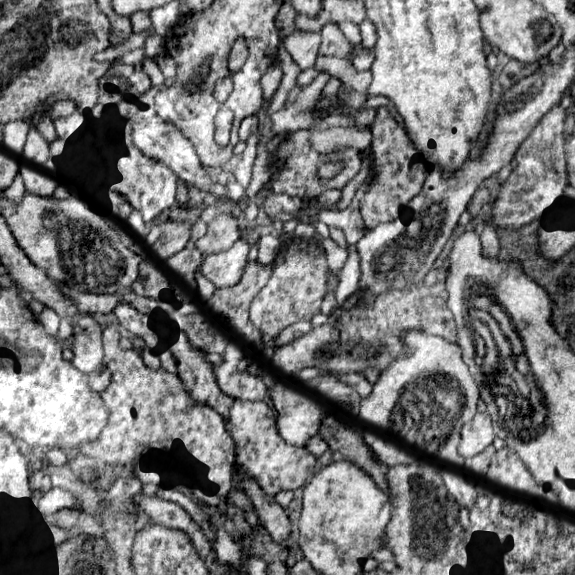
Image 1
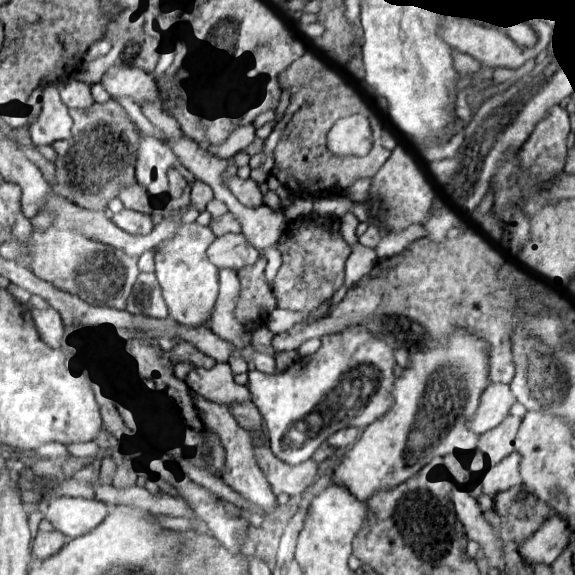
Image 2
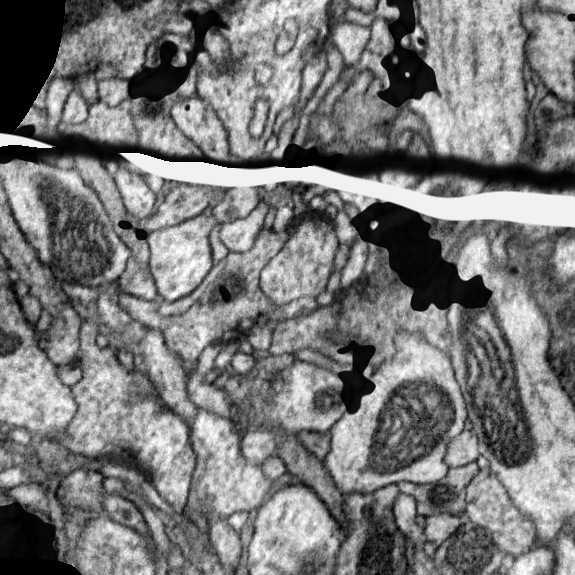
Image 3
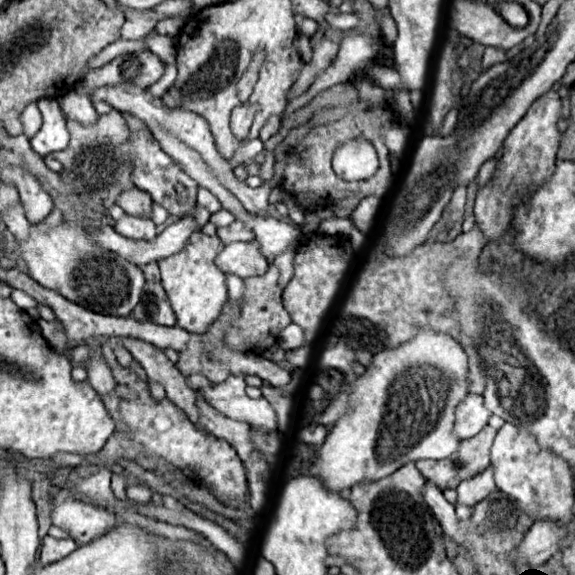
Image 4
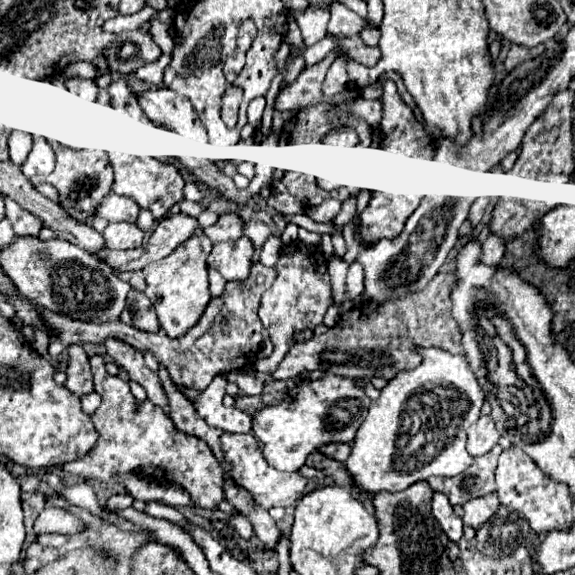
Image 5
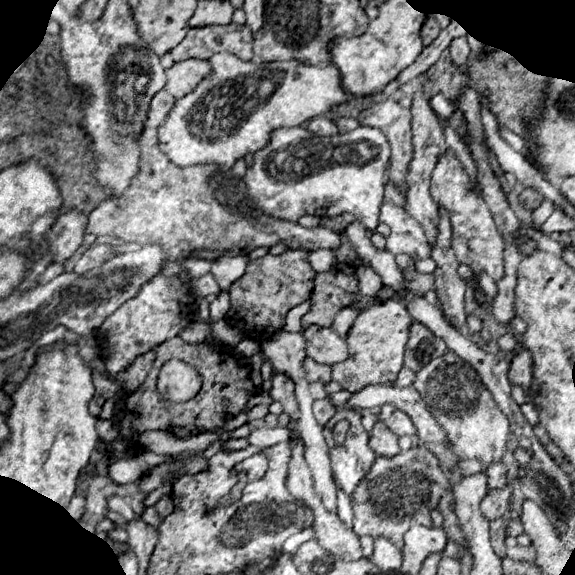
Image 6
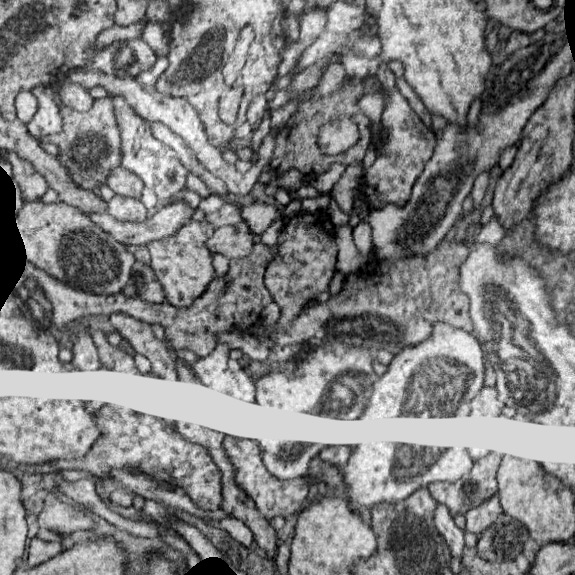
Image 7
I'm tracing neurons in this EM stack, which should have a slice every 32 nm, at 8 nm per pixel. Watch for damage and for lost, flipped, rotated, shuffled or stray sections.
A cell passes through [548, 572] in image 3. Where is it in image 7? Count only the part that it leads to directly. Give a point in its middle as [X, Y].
[561, 559]

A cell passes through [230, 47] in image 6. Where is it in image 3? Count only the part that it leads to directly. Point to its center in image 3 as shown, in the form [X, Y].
[449, 498]

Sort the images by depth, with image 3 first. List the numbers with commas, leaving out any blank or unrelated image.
3, 1, 5, 7, 4, 6, 2

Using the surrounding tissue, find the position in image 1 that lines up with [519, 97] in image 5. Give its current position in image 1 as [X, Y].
[514, 112]

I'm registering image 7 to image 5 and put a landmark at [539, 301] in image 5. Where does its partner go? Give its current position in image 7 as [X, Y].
[543, 279]

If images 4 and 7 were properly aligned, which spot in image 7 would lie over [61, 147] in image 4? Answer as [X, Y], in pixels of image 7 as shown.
[55, 131]

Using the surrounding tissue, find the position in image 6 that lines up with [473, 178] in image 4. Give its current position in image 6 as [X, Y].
[59, 277]

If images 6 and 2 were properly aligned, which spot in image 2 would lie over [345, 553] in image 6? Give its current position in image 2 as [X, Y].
[115, 76]

